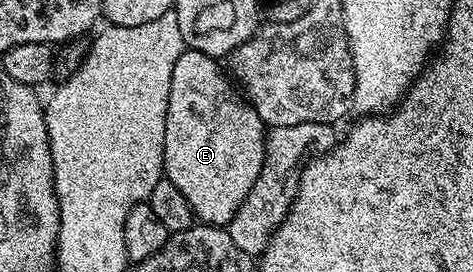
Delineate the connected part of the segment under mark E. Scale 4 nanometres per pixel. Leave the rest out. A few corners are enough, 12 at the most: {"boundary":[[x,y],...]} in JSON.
{"boundary":[[212,56],[173,65],[163,174],[226,228],[267,131]]}

